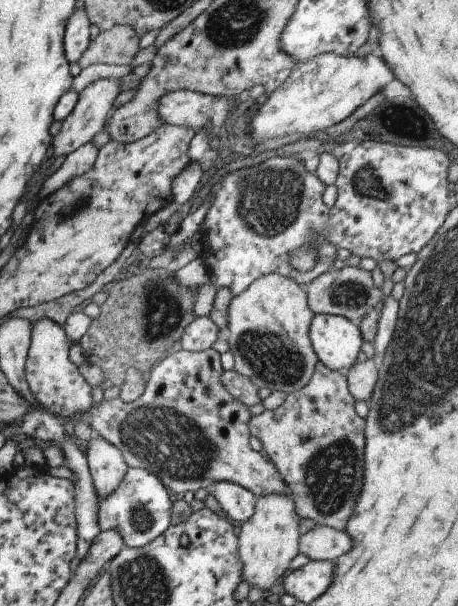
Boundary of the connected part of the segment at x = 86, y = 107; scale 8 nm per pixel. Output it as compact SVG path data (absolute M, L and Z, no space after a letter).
M100 79L85 86L83 90L78 93L74 109L71 110L71 113L67 115L67 117L62 119L61 128L54 137L51 159L55 159L58 155L67 155L75 151L75 149L93 139L96 133L102 131L103 122L105 121L105 117L107 117L107 113L109 113L111 103L113 103L114 97L120 93L118 92L119 83L119 79Z

